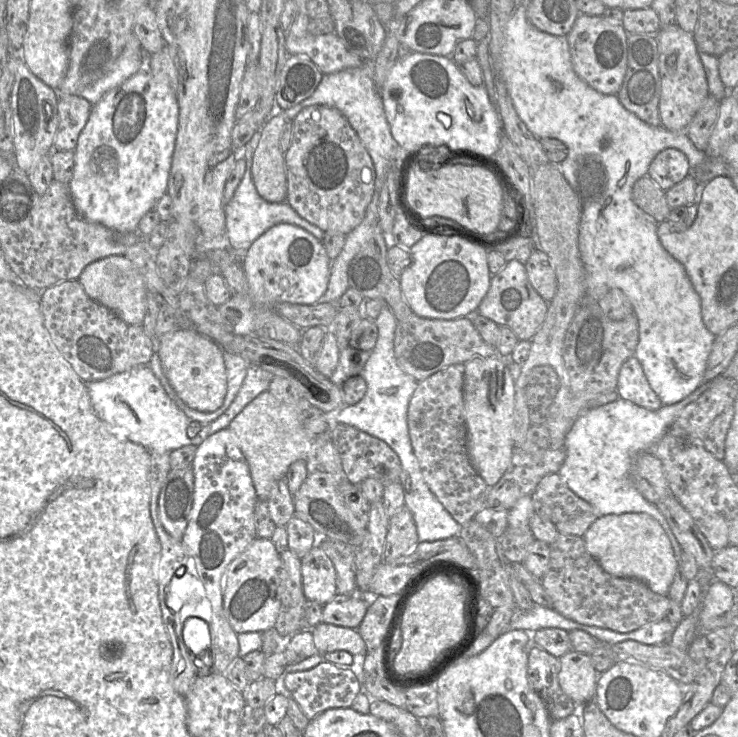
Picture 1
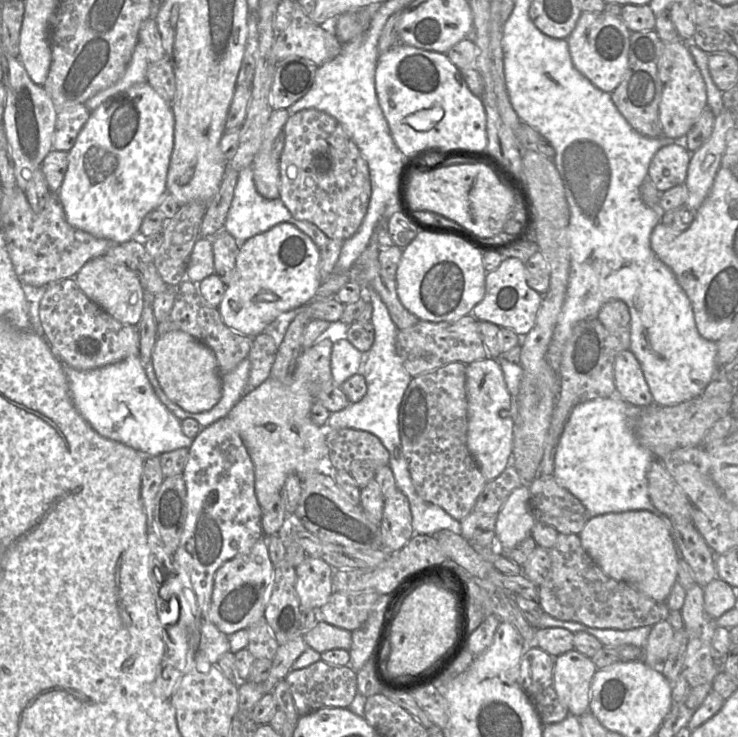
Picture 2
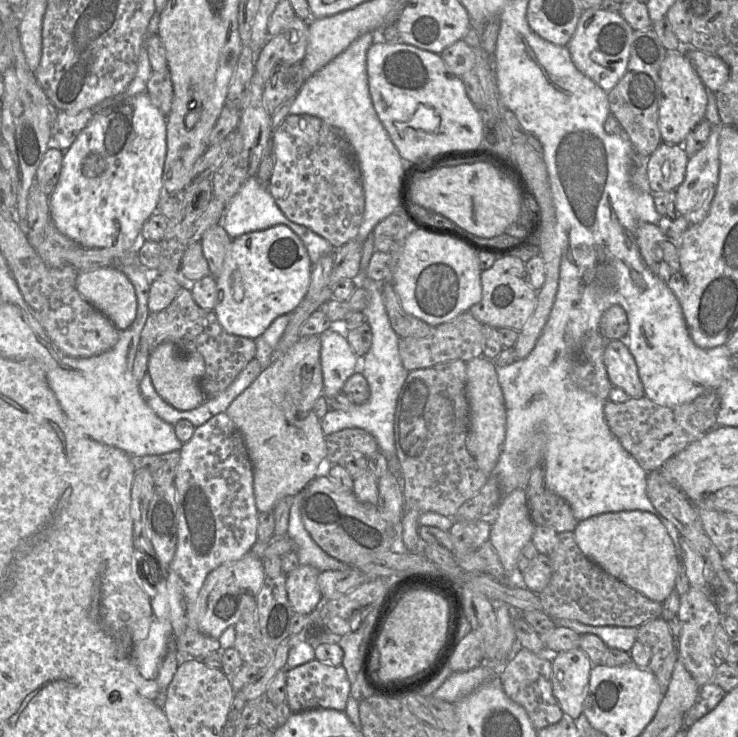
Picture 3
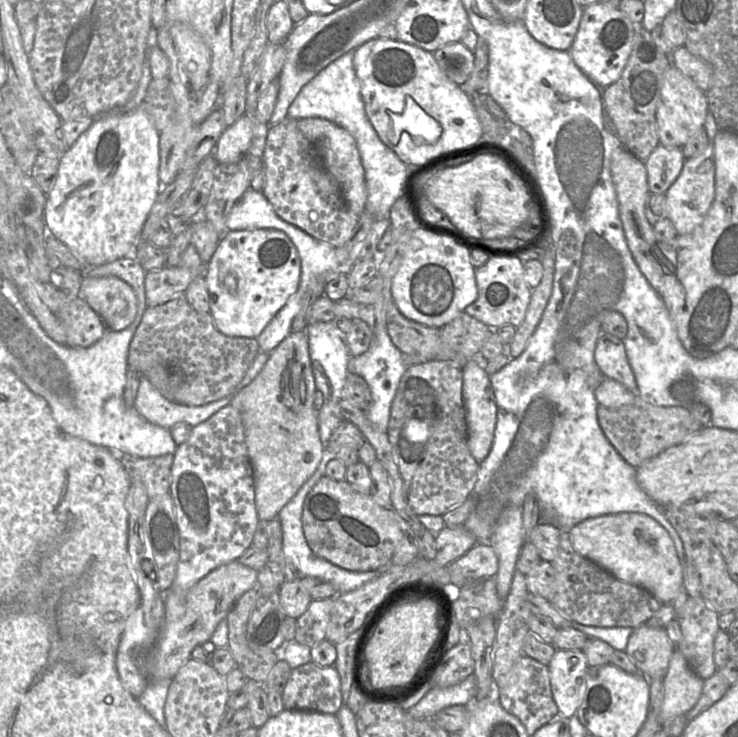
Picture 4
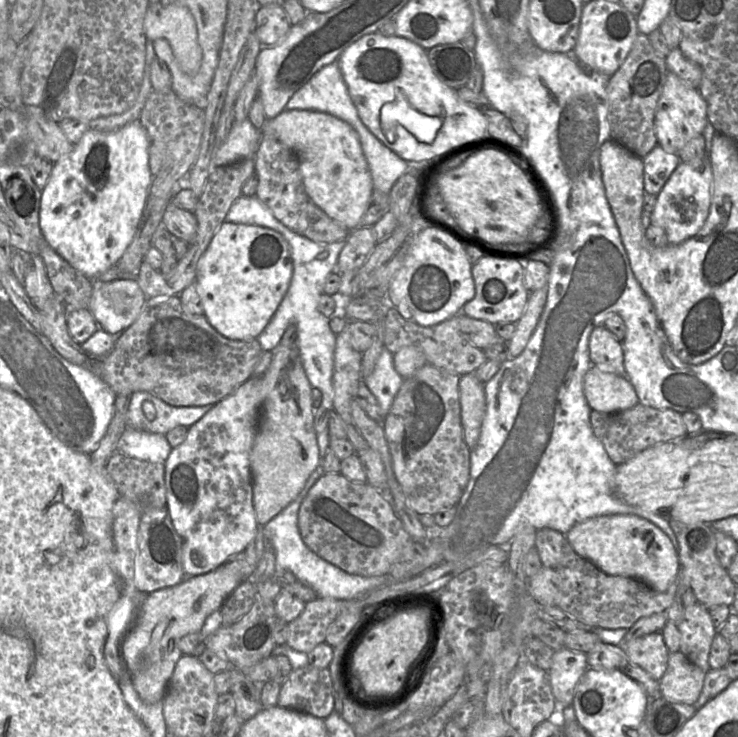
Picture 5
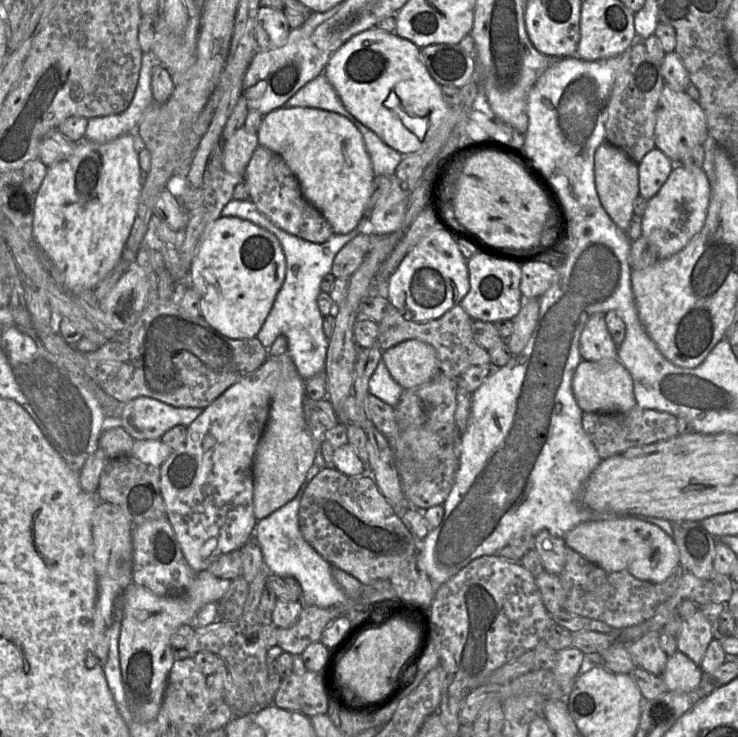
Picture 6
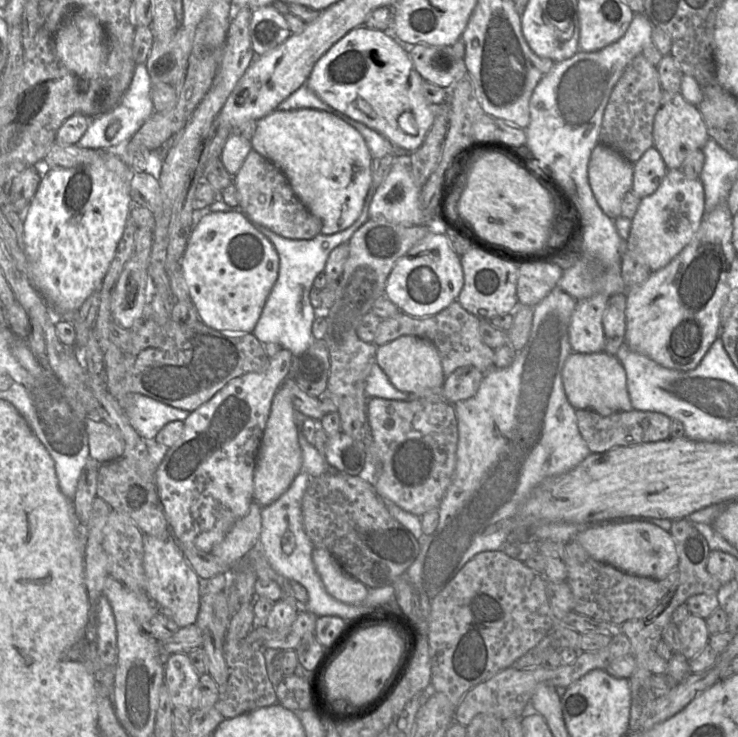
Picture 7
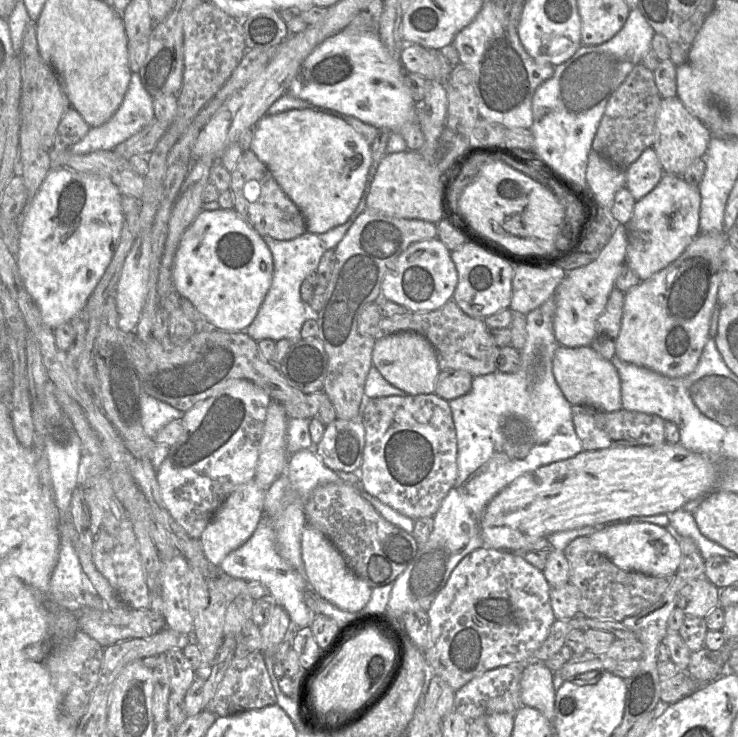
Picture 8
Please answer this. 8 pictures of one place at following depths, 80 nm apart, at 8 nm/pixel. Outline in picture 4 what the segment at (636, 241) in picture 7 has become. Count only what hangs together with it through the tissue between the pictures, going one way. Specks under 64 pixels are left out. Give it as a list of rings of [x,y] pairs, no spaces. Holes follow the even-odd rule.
[[[713,142],[698,156],[686,159],[682,171],[666,191],[664,216],[675,226],[678,236],[688,234],[708,213],[715,196],[715,160]]]

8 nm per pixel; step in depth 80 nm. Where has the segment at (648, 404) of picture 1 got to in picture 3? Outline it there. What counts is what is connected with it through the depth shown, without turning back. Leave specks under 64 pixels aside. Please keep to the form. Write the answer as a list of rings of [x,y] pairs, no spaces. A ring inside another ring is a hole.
[[[625,340],[608,341],[603,360],[613,386],[623,389],[629,398],[645,396],[637,364]]]

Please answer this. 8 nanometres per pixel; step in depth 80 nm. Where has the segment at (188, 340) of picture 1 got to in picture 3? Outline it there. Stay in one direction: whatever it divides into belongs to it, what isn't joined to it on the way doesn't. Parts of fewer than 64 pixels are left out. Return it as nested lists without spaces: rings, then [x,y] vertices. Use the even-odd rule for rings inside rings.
[[[161,343],[151,351],[147,372],[157,393],[179,410],[195,409],[207,400],[200,385],[205,361],[199,353],[183,355],[174,343]]]

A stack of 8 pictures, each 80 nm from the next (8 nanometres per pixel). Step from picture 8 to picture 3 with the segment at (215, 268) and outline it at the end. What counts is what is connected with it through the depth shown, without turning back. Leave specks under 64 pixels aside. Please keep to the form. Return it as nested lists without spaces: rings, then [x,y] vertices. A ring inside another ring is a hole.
[[[277,225],[232,239],[223,269],[216,278],[218,296],[214,313],[229,334],[250,339],[260,337],[279,316],[291,314],[304,300],[311,281],[313,264],[301,239],[287,226]]]

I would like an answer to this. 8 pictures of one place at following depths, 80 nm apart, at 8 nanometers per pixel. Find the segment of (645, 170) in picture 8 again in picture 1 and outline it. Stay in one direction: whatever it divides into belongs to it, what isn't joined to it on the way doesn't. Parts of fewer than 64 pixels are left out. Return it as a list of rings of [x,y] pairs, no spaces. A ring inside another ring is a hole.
[[[675,148],[661,151],[651,162],[648,175],[664,191],[669,190],[691,174],[687,156]]]

